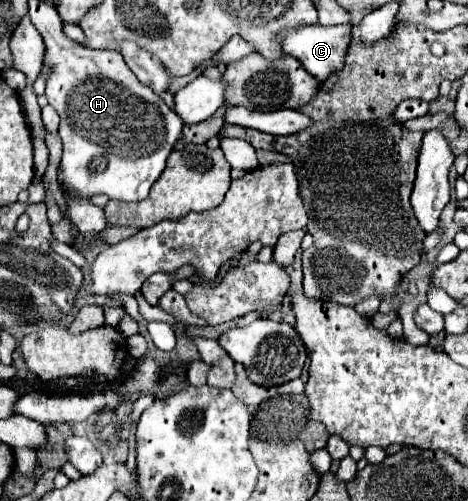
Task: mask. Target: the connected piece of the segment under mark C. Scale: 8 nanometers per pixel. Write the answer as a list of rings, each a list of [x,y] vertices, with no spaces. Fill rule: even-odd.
[[[309,25],[309,27],[297,27],[285,33],[283,37],[283,49],[297,57],[301,61],[301,65],[319,81],[323,83],[331,73],[339,71],[343,67],[347,49],[349,49],[349,37],[351,29],[347,25],[339,25],[339,27],[323,27],[323,25]]]

